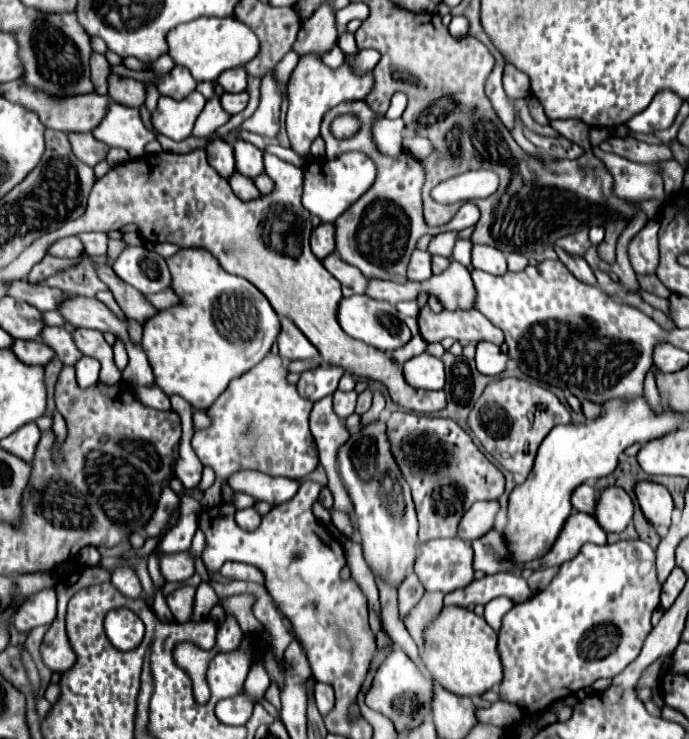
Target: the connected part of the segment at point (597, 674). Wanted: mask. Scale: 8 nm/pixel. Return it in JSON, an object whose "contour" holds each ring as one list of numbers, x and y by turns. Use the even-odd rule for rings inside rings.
{"contour":[[618,541,618,543,612,543,612,545,584,545,580,549,580,555,576,555,572,561,560,565,556,577,550,581,550,585,538,593,534,593,528,601,524,603,518,603,514,605,502,619,502,629,498,631,498,651,500,651,500,657,502,657,502,665,504,665,504,671,506,671,506,677,504,677,504,683,498,687,500,695,504,701,508,703,516,703,518,707,524,707,526,711,526,717,524,721,528,721,532,715,538,715,540,711,548,709,548,705,552,701,558,701,566,695,572,695,584,687,590,687,596,679,612,679,616,677,618,673,622,673,636,657,638,653,642,651,642,645,644,645,644,639,648,637,648,633,652,631,652,625,650,625,650,617,654,613,654,609,658,609,660,605,660,591,662,591,662,583,658,581,658,575,656,575,656,549,652,549,648,543,644,541]]}

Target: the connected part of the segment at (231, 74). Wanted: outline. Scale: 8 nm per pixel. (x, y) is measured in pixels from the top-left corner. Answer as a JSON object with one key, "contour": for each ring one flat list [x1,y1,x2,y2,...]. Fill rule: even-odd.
{"contour":[[244,67,236,69,236,71,224,71,224,75,218,79,218,83,224,87,224,91,228,93,240,93,246,91,246,83,248,83,248,73]]}

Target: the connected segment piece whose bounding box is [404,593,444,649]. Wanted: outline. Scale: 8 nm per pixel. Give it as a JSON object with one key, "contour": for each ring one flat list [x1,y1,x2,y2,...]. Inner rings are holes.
{"contour":[[426,593,422,599,420,599,420,603,408,613,408,617,404,619,404,623,406,623,406,627,408,627,408,631,410,631,410,635,412,635,412,639,416,641,416,645,422,649,424,647,424,643,422,643,422,639,424,639,424,629,426,629,426,625,436,617,436,615,440,615,440,611,442,611,442,599,444,599,444,593]]}

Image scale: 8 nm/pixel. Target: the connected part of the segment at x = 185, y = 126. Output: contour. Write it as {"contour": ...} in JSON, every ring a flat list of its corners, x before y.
{"contour":[[194,91,192,95,188,95,188,99,182,99,182,101,160,97,158,107,152,113,152,123,158,129,158,133,174,141,184,141,192,135,194,123,202,113,204,105,206,105,206,99,198,91]]}

